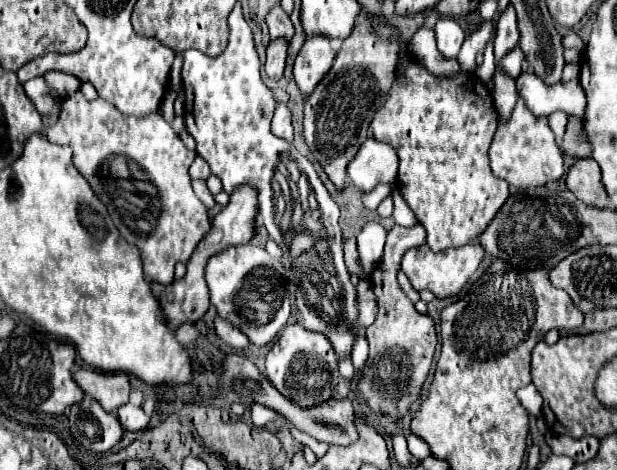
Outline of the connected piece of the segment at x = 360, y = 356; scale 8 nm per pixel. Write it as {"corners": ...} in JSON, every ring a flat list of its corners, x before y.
{"corners":[[363,333,357,335,357,343,353,345,351,361,353,361,353,367,357,369,357,373,361,373,365,367,365,361,367,361,367,339]]}

